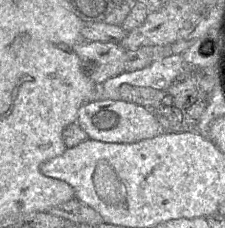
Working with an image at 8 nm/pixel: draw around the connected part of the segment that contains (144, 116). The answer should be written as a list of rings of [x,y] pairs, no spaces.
[[[99,99],[85,103],[78,110],[76,122],[90,139],[106,143],[136,143],[164,132],[151,110],[123,100]]]

